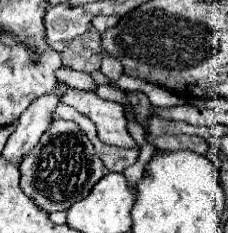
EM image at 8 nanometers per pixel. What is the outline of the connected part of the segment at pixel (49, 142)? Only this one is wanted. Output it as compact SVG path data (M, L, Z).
M54 120L50 128L42 134L40 142L32 148L32 152L24 154L20 162L20 188L36 206L44 212L68 210L74 202L82 200L90 194L94 184L104 176L104 164L98 160L92 142L84 136L82 128L76 122Z

